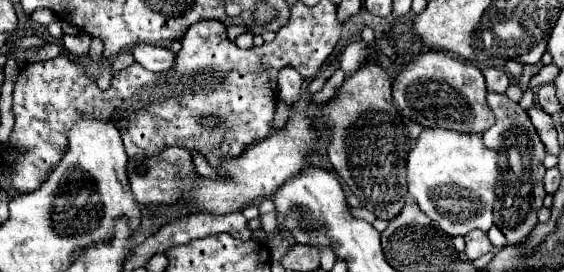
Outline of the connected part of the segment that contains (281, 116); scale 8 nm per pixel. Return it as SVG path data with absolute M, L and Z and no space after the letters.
M278 102L276 116L274 116L274 120L272 120L272 126L270 126L270 128L280 130L280 128L286 124L286 120L288 120L288 108L286 108L286 104L284 104L284 102Z

